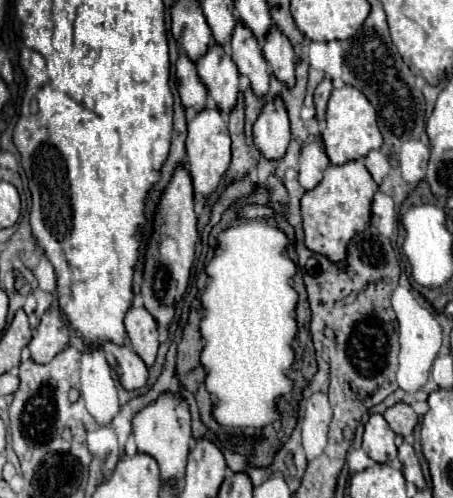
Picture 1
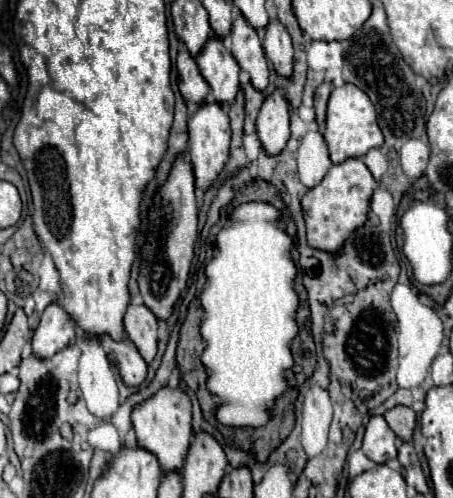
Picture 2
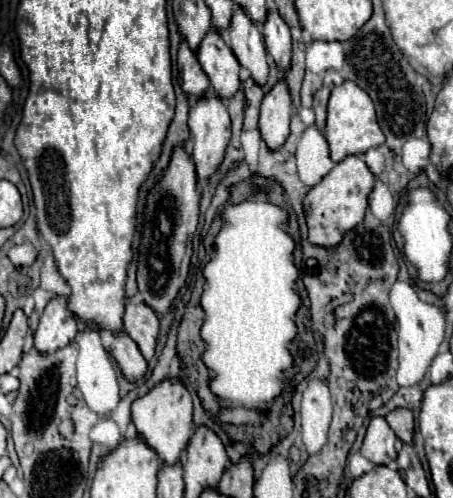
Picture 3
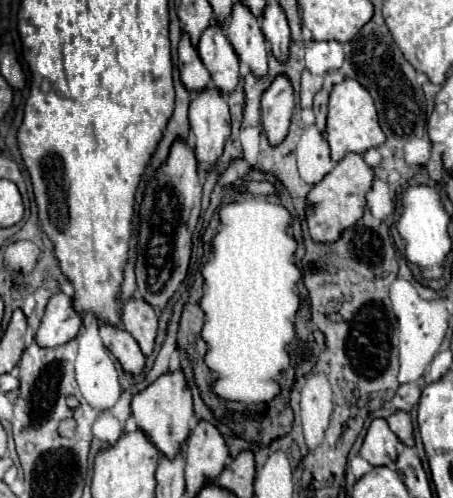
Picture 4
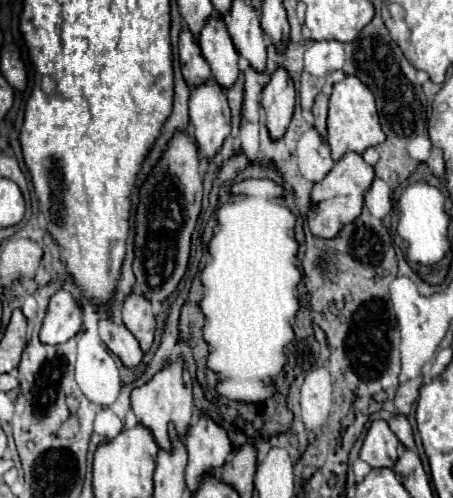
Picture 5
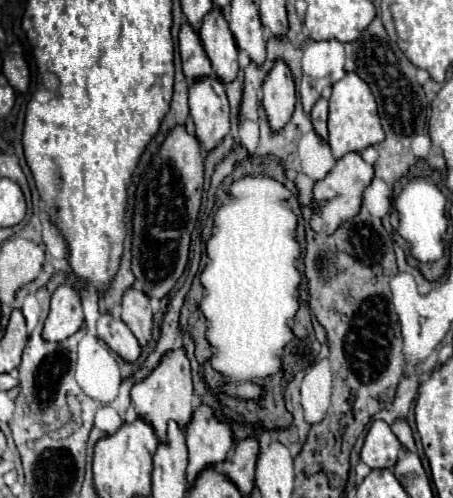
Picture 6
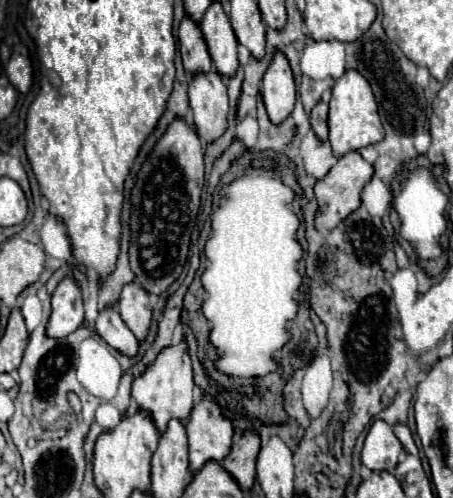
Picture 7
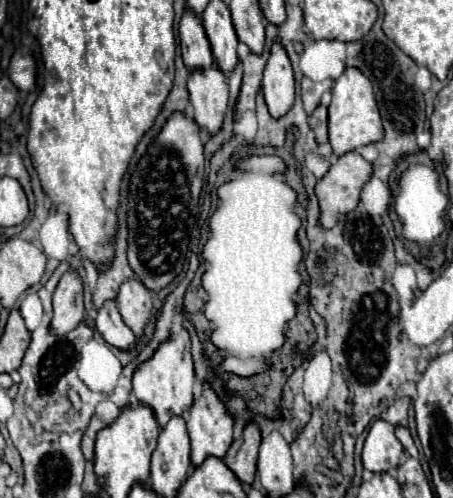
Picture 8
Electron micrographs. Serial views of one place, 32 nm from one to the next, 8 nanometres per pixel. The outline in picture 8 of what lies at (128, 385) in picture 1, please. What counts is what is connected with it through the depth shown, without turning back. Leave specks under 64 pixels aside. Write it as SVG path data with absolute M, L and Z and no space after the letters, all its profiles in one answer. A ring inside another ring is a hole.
M114 300L104 302L104 306L98 310L96 316L96 330L102 334L102 338L120 350L134 350L136 346L136 336L132 334L132 330L124 324L118 306Z

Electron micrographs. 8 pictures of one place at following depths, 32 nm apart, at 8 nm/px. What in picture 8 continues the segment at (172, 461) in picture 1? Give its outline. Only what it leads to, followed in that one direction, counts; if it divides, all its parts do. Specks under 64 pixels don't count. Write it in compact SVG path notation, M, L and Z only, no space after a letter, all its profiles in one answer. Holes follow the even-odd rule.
M182 330L178 334L178 338L164 342L156 350L152 360L140 364L140 368L134 374L134 388L132 390L134 390L134 396L140 404L152 408L154 418L160 428L164 428L172 416L184 416L190 410L190 406L194 402L194 398L192 398L194 364L192 364L192 356L190 356L190 338L188 338L186 330Z

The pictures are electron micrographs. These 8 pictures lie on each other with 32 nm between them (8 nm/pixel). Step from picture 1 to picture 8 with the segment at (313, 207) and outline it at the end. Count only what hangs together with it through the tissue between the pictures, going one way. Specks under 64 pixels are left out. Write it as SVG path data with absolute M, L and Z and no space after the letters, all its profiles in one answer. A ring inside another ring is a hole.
M346 152L344 156L340 156L336 160L336 164L328 170L328 174L322 180L318 180L314 192L320 202L318 224L322 226L322 230L330 230L338 222L340 216L346 216L348 212L352 212L358 206L360 190L370 180L370 176L372 176L372 164L368 160L364 160L358 152Z

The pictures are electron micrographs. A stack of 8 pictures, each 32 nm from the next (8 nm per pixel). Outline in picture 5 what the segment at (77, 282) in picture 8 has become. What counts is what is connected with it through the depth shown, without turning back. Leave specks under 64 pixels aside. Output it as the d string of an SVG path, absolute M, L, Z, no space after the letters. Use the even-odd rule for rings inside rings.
M58 290L48 304L46 318L40 328L42 344L62 344L76 336L82 328L82 310L78 298L66 290Z

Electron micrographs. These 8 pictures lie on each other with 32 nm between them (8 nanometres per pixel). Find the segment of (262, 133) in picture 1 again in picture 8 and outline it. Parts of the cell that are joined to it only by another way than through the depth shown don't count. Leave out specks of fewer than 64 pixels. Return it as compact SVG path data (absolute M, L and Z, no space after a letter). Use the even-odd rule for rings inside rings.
M280 44L272 46L270 60L264 70L262 92L272 118L282 118L294 104L294 74Z

